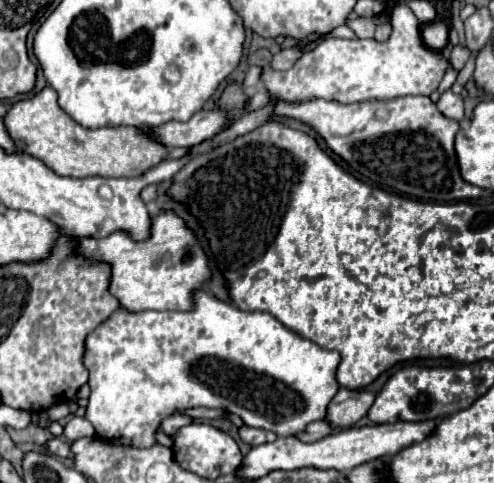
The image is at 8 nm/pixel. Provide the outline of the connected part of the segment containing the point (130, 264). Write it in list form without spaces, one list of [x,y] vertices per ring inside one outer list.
[[[160,213],[152,219],[152,237],[148,241],[132,241],[118,231],[106,239],[76,237],[78,253],[86,259],[98,259],[112,265],[110,291],[128,311],[186,311],[192,307],[192,291],[200,289],[210,277],[206,255],[200,249],[194,233],[174,213]]]

